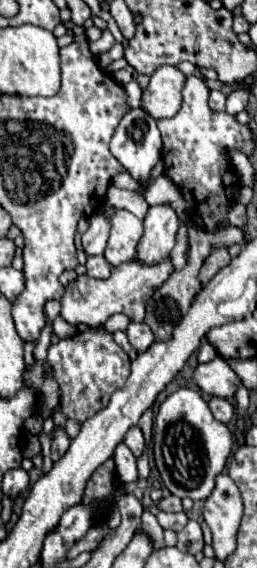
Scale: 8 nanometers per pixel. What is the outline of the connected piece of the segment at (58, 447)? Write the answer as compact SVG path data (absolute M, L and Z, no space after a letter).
M56 426L52 432L52 460L56 462L60 456L64 456L68 446L70 446L70 436L62 426Z

